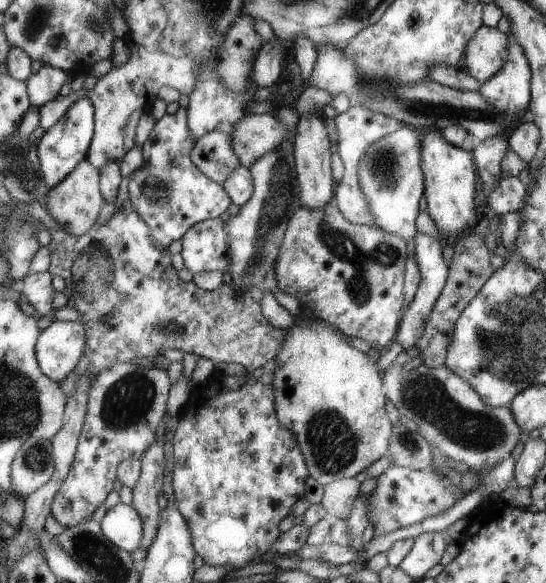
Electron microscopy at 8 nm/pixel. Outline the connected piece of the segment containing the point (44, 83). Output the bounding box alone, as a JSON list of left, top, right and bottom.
[28,66,72,108]

